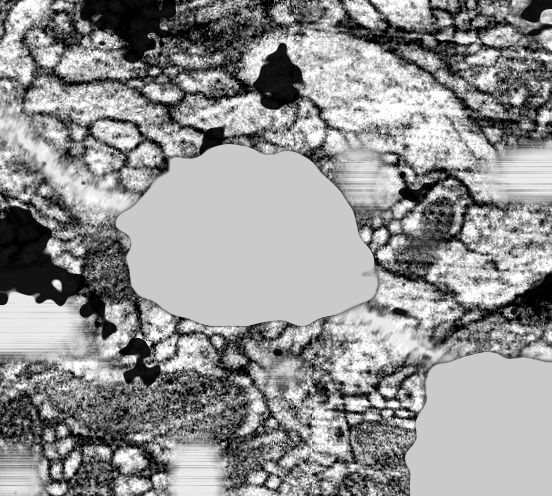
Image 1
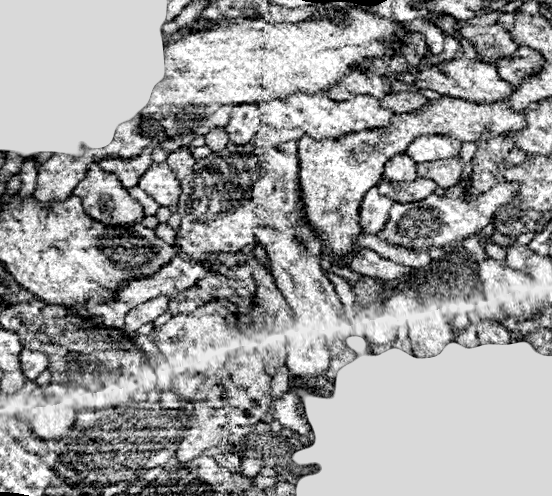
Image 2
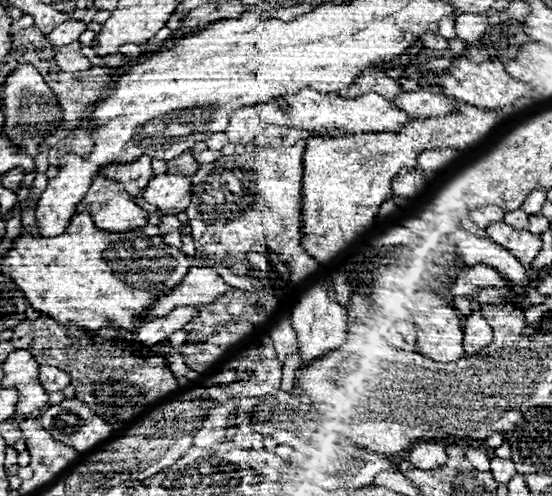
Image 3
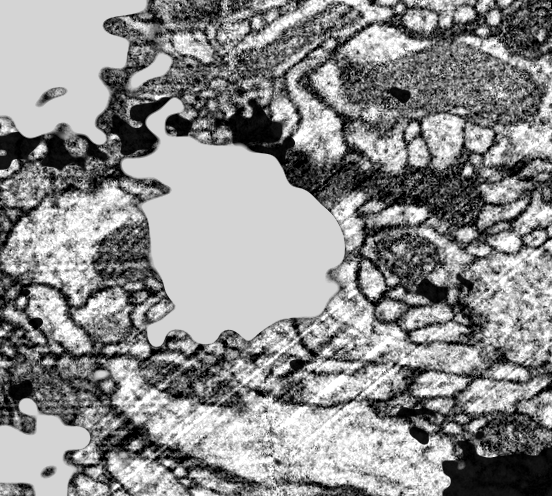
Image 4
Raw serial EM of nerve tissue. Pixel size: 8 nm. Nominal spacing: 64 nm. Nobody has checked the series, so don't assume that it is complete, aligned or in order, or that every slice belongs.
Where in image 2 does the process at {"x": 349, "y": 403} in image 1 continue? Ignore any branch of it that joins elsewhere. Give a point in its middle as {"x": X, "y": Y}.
{"x": 186, "y": 389}

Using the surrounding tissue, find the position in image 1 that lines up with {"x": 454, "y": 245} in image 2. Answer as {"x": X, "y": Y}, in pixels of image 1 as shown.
{"x": 109, "y": 241}

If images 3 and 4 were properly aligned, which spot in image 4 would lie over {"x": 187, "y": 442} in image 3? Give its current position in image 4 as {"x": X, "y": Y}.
{"x": 170, "y": 44}

